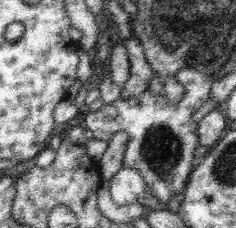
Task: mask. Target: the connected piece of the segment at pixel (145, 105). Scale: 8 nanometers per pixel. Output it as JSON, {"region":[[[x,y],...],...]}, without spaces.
{"region":[[[192,67],[184,68],[177,75],[177,81],[186,87],[182,103],[172,103],[165,96],[165,91],[158,95],[148,89],[134,99],[120,97],[112,105],[104,104],[97,111],[87,111],[87,126],[94,133],[94,139],[108,143],[116,139],[119,133],[128,133],[130,144],[125,167],[139,169],[153,195],[159,201],[169,203],[178,194],[185,196],[192,172],[199,162],[194,155],[202,145],[199,124],[194,124],[194,113],[198,113],[204,103],[213,98],[213,86],[217,79],[212,73],[204,73]]]}

